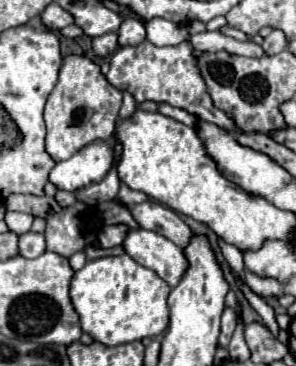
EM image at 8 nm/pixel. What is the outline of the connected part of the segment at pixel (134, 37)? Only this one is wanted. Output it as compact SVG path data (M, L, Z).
M125 18L119 28L119 46L135 46L145 40L145 28L135 18Z

